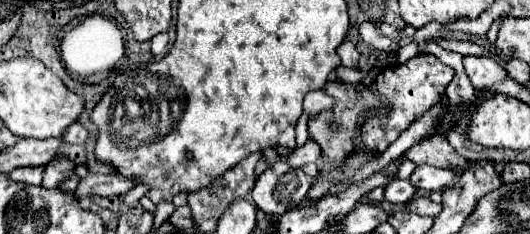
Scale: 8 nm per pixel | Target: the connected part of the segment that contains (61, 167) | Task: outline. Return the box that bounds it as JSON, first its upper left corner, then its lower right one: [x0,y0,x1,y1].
[42,158,76,188]

